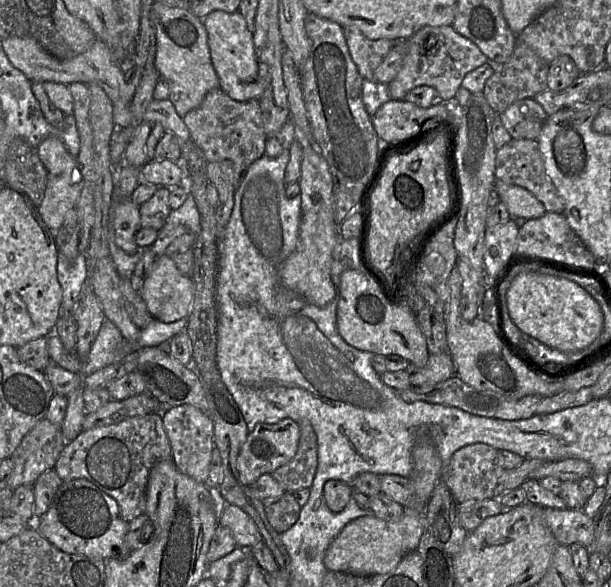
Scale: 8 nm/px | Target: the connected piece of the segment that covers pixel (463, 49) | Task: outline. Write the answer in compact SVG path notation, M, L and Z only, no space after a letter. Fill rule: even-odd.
M426 25L405 39L402 66L388 84L392 100L402 101L406 94L418 86L431 86L438 92L441 102L453 102L465 75L488 61L487 56L468 38L457 33L451 25Z

